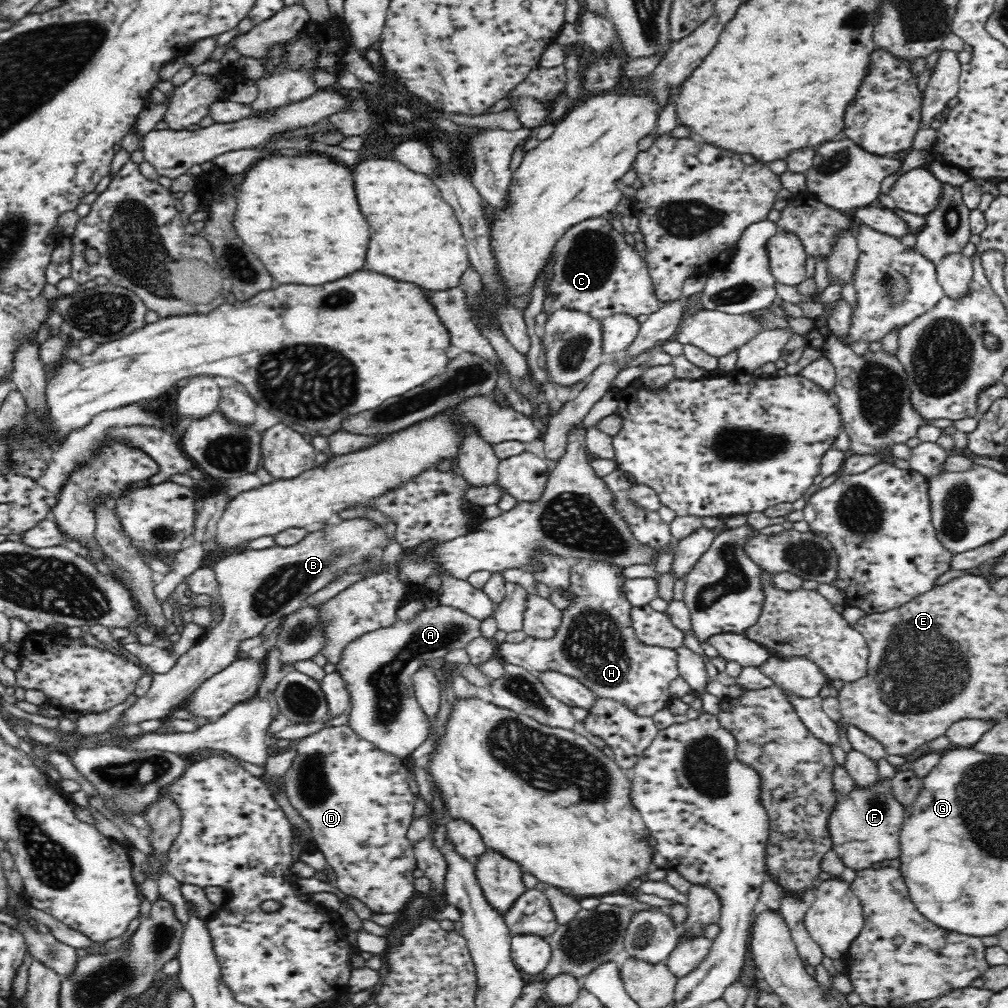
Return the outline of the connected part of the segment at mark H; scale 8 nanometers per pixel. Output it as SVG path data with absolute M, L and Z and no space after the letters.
M572 558L571 567L569 570L569 582L567 583L566 600L568 600L568 606L561 610L560 624L556 629L554 636L550 638L536 638L534 636L526 635L526 638L522 642L508 643L506 641L496 643L495 655L504 662L505 665L511 664L522 667L523 669L529 670L535 674L558 672L564 674L570 678L578 680L582 685L587 686L597 697L610 698L612 701L620 702L625 707L628 707L634 714L644 717L652 717L658 710L664 710L669 706L671 702L671 694L669 693L669 683L674 681L679 676L679 670L677 667L677 650L669 649L666 647L648 645L642 639L638 638L634 628L632 628L632 603L628 601L624 590L624 582L628 580L624 576L624 567L618 565L618 563L610 561L602 561L602 559L587 559L587 558Z

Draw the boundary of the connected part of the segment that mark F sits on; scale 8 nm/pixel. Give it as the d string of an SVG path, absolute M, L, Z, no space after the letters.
M880 778L864 787L855 784L848 794L838 796L828 817L827 834L831 838L831 849L838 855L845 868L857 871L864 870L875 862L888 863L889 860L898 858L900 854L899 832L905 821L905 810L906 806L894 796L889 780Z

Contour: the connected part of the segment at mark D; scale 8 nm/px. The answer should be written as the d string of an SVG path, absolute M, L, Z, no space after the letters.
M348 724L322 727L314 734L299 738L294 744L294 752L292 764L283 778L283 791L292 808L309 825L316 850L323 853L336 873L335 886L346 897L360 900L373 913L397 914L416 892L414 870L417 860L407 837L416 798L407 781L407 760L379 749Z

